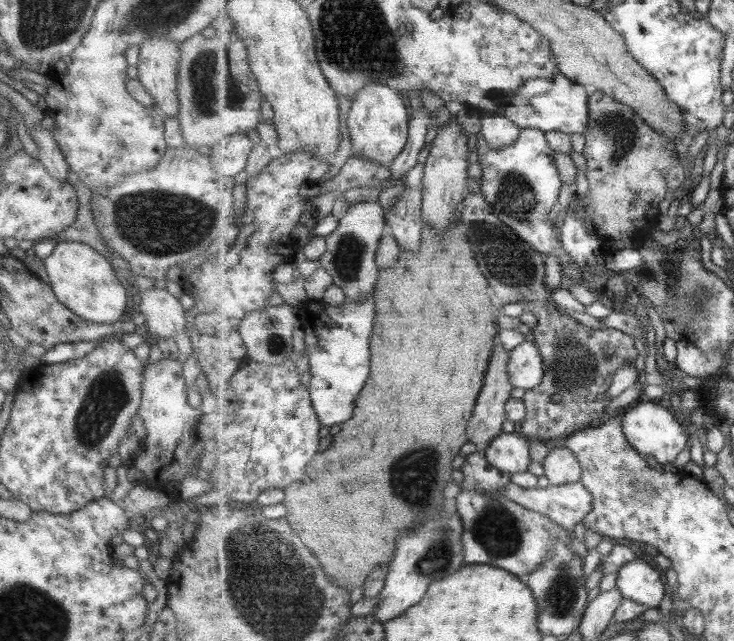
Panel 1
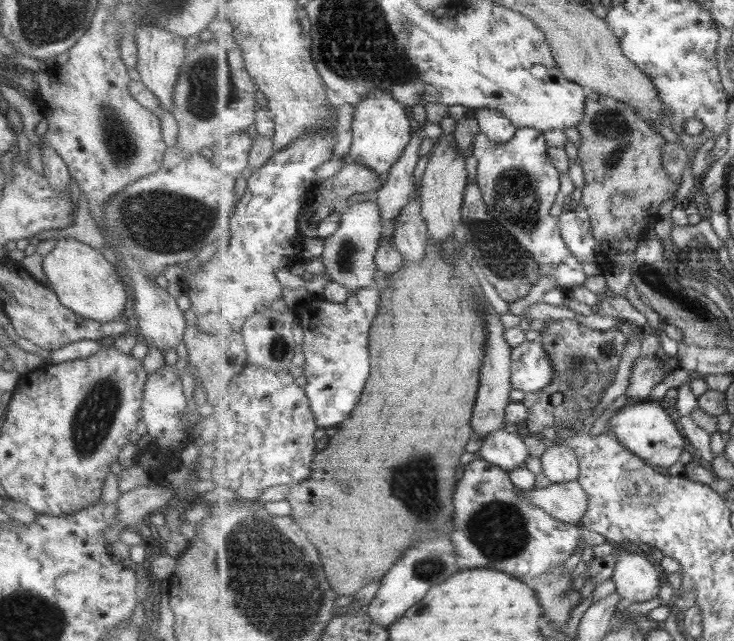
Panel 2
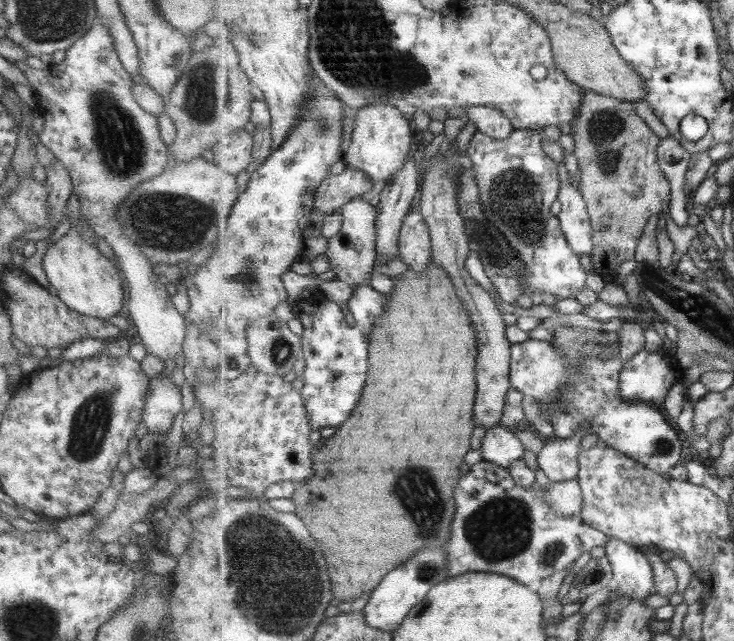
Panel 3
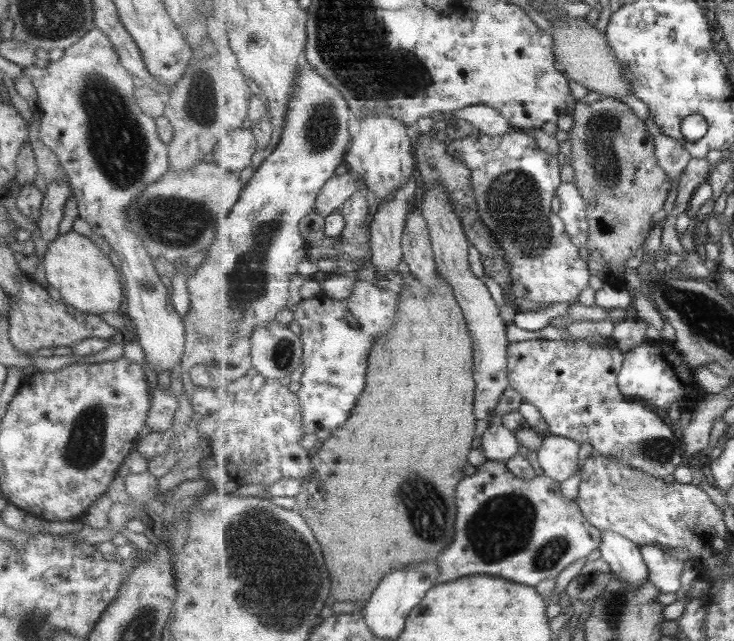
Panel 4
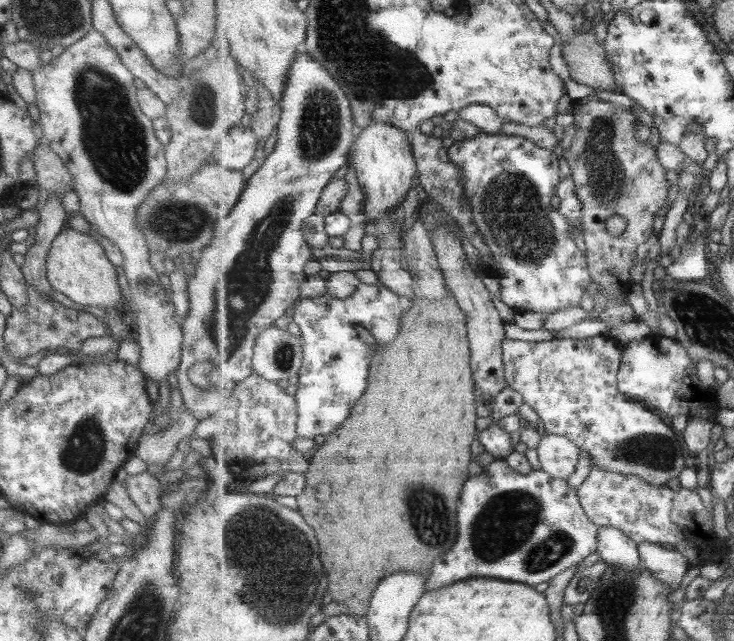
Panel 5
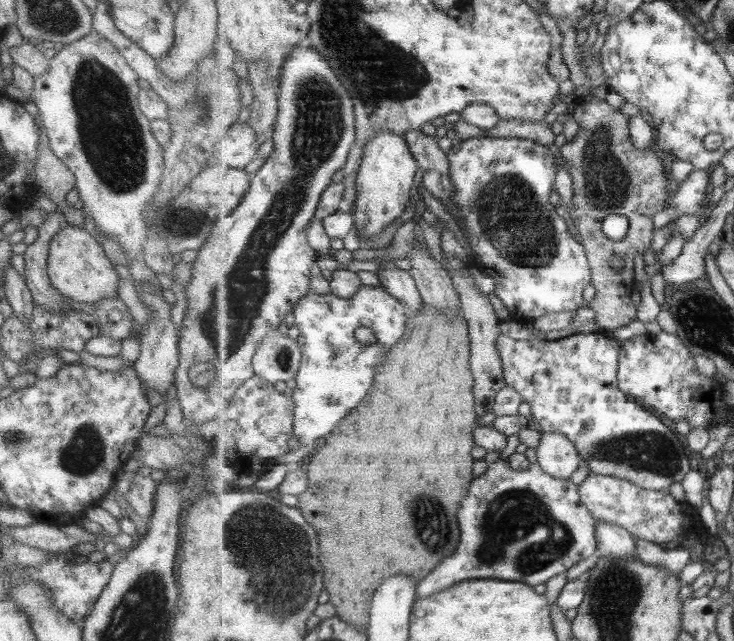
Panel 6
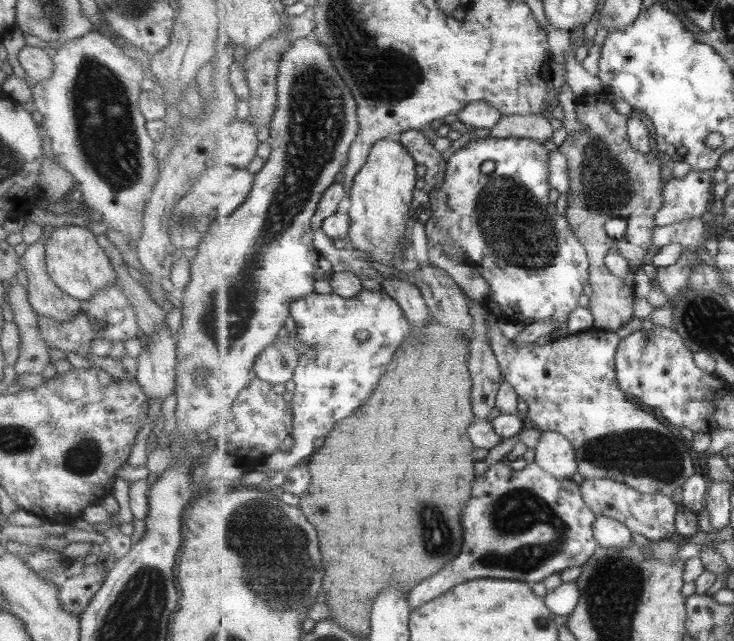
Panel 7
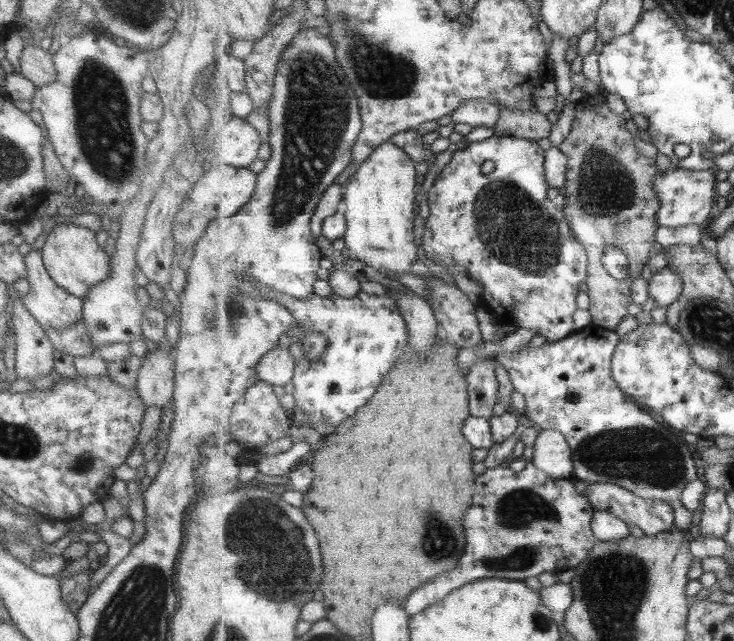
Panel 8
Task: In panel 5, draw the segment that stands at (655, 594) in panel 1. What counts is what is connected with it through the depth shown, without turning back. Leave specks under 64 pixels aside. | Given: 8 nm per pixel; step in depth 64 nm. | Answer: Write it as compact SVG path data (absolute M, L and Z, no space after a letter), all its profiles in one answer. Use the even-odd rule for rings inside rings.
M605 526L597 536L598 554L611 566L625 570L644 570L637 542L619 528Z

